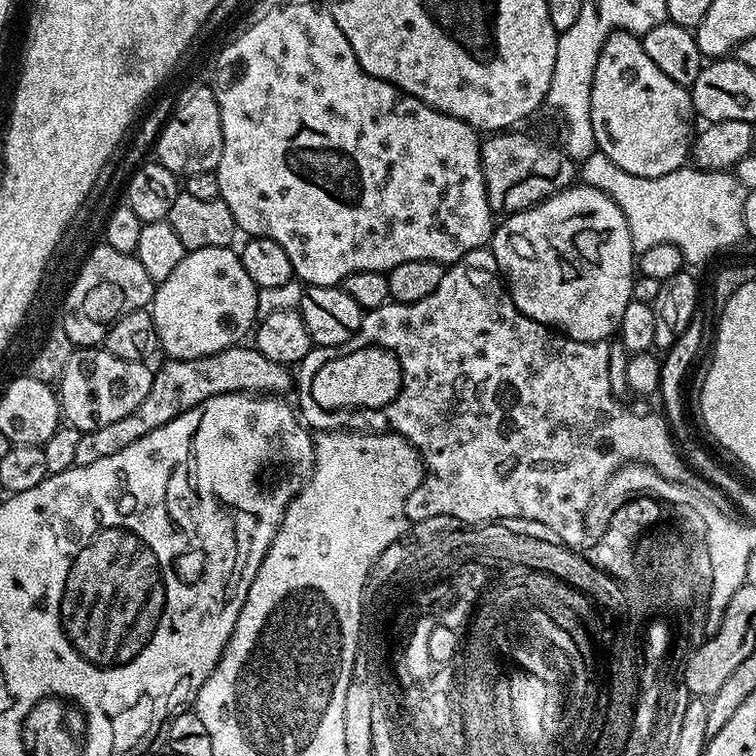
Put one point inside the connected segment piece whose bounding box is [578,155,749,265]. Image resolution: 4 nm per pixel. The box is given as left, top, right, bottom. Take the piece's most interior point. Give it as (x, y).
(697, 211)

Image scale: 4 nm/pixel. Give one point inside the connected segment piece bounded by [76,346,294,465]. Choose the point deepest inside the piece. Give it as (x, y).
(179, 385)

